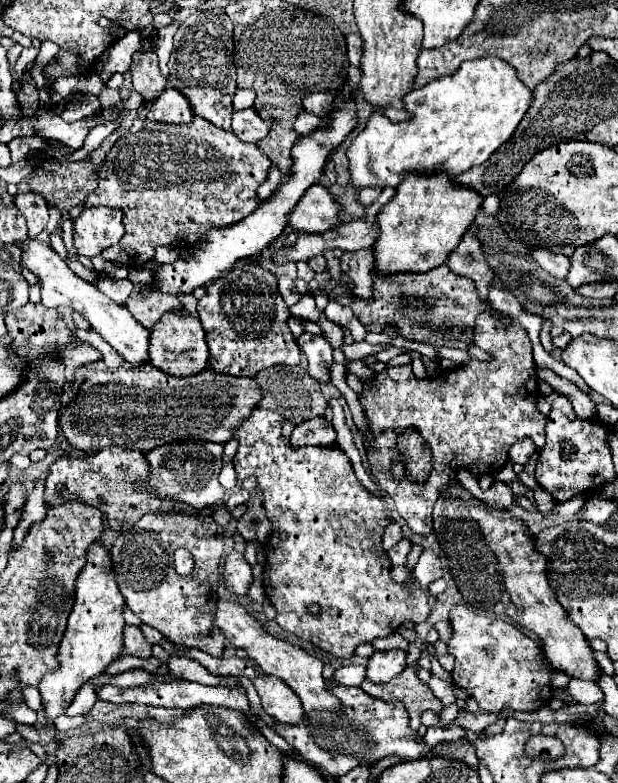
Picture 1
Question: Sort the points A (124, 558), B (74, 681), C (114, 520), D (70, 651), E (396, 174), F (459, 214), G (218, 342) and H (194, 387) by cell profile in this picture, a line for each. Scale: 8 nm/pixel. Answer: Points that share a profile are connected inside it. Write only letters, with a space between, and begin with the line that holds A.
A
B D
C
E
F
G
H

